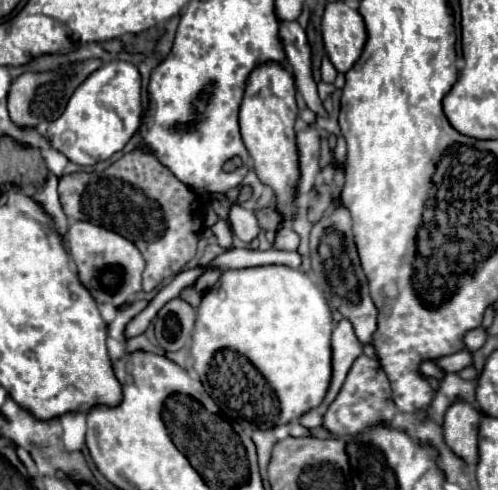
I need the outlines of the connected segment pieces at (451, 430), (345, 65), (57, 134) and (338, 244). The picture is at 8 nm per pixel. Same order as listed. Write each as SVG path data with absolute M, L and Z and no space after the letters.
M455 403L445 413L443 435L447 447L461 457L467 465L475 465L479 461L479 421L481 413L469 403Z
M343 1L327 3L321 19L321 35L325 53L339 73L347 73L353 67L367 39L363 17Z
M111 61L91 73L71 95L63 115L49 125L45 139L81 167L93 167L121 151L141 123L141 75L129 61Z
M341 205L339 209L327 213L319 223L313 225L311 231L311 265L313 273L319 281L319 287L323 289L327 301L345 317L353 323L355 335L361 343L373 343L373 335L377 331L377 307L369 295L369 285L367 277L361 269L359 255L353 243L353 233L351 233L351 215L349 211Z

